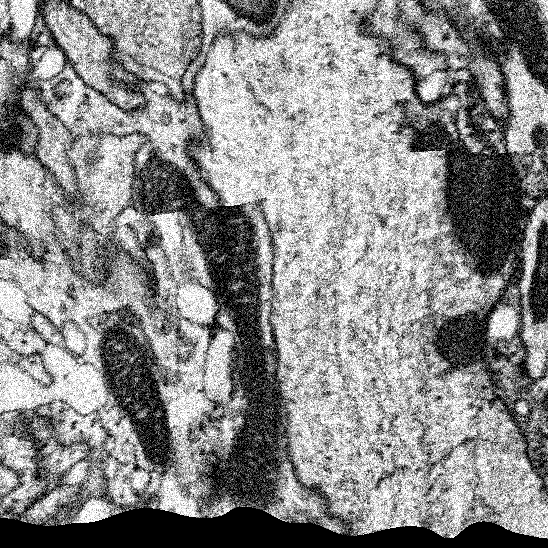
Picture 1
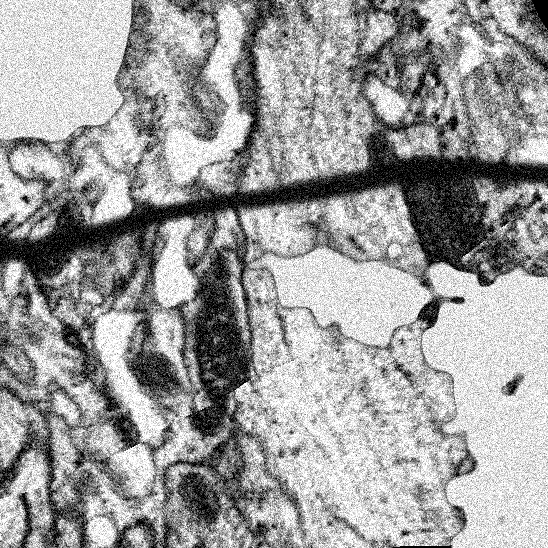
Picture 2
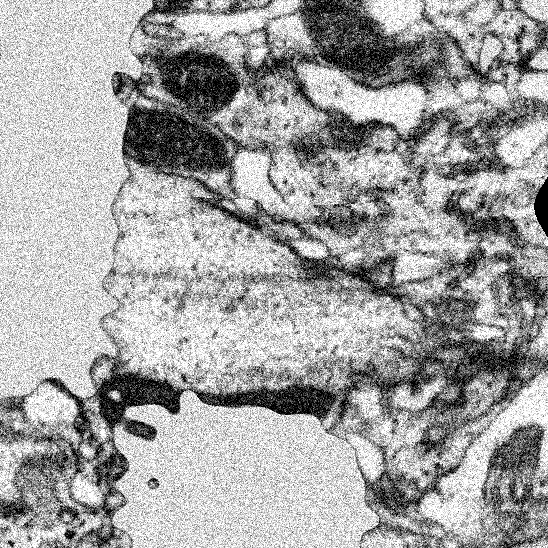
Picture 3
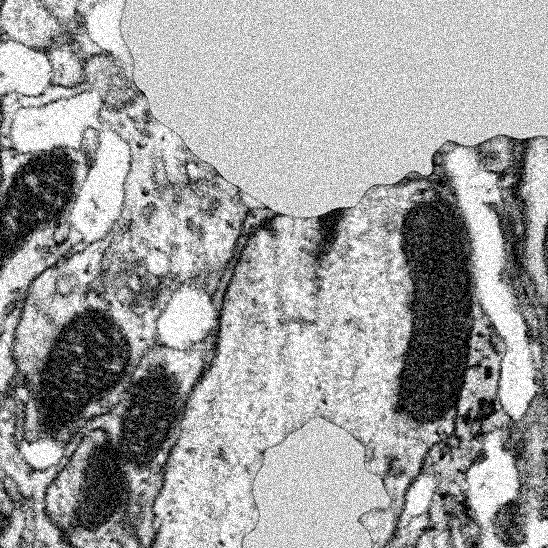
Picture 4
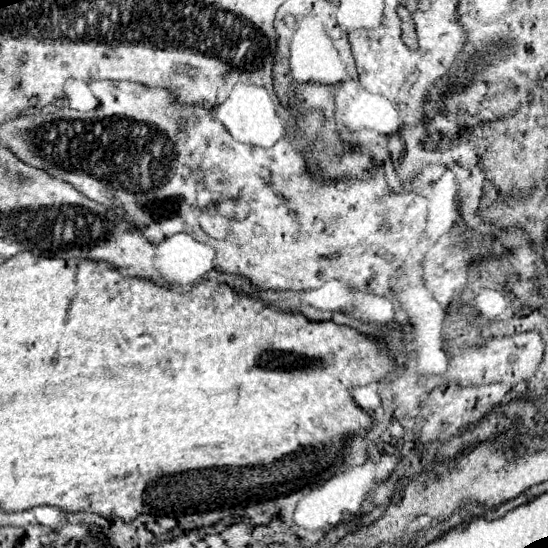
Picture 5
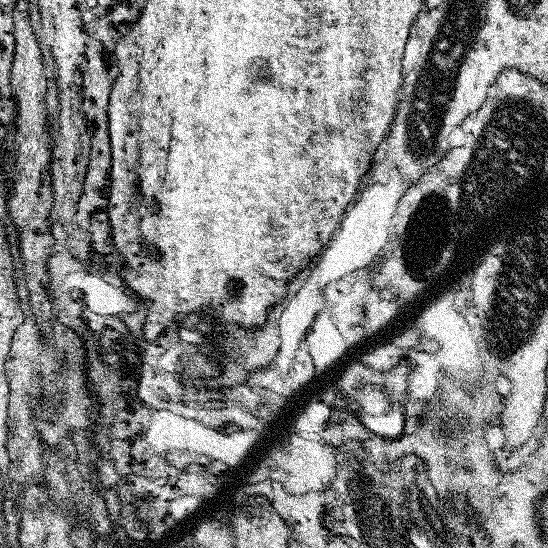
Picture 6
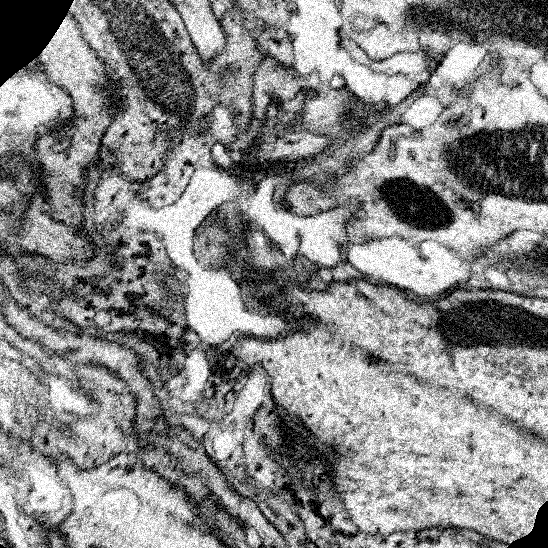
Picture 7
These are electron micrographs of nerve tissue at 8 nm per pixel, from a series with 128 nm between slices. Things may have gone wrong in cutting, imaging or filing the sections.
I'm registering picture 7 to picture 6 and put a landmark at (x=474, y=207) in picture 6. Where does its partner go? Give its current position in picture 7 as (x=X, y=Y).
(x=446, y=174)

